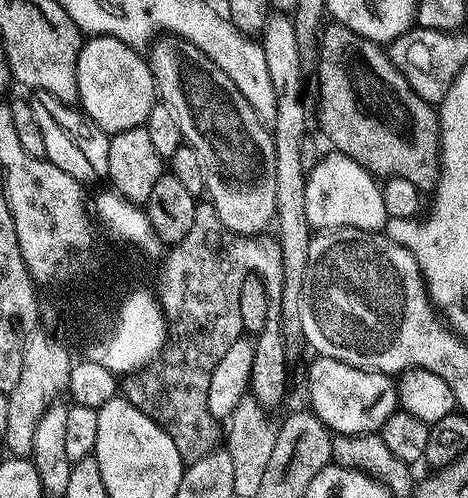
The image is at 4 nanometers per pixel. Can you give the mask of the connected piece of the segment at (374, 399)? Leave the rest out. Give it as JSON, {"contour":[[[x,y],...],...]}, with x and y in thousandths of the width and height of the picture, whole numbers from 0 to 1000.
{"contour":[[[673,713],[669,721],[654,755],[654,771],[662,777],[660,817],[707,869],[733,876],[799,871],[840,827],[853,825],[853,773],[840,753],[744,735],[699,715]]]}

